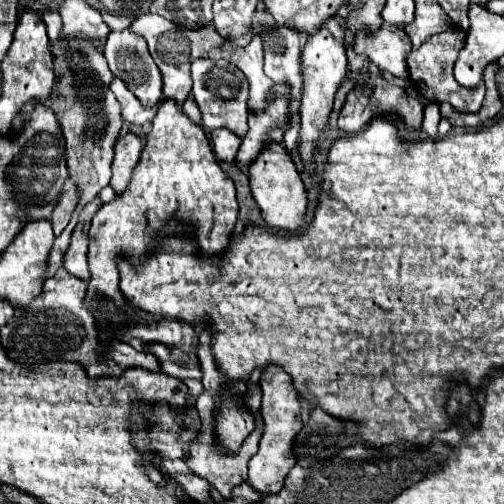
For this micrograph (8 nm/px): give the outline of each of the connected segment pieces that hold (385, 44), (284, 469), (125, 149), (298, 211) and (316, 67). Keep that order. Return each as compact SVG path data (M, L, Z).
M382 24L374 34L360 32L354 42L358 54L366 54L380 72L388 72L394 78L408 78L408 54L410 40L406 32L392 24Z
M276 364L266 366L262 370L260 378L262 388L262 408L260 414L264 418L264 434L260 440L258 452L248 462L248 482L252 488L256 488L260 494L276 494L284 486L284 478L294 466L292 454L292 442L298 430L302 428L302 408L300 398L296 394L296 388L292 386L292 378L288 378L288 372Z
M128 132L128 134L118 138L118 142L114 146L112 180L110 180L110 186L114 188L116 194L122 194L128 188L132 170L136 168L140 154L142 154L142 142L136 134Z
M272 142L264 150L264 154L260 154L260 158L256 158L256 162L252 162L248 172L250 172L252 196L260 208L264 222L270 228L278 228L278 230L300 230L304 226L304 218L306 218L308 196L306 196L306 188L302 184L302 178L296 170L292 158L284 150L284 144Z
M330 18L312 38L308 38L302 50L302 106L300 106L300 156L312 158L314 146L328 126L330 114L334 110L334 94L346 78L346 52L344 52L344 28L346 22L342 18Z

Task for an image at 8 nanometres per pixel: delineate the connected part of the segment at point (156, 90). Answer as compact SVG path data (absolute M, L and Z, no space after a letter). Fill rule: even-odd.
M128 30L120 32L110 32L106 46L104 46L104 58L112 70L112 74L120 74L126 86L132 90L132 94L142 102L142 106L152 108L160 98L162 98L162 80L160 80L160 70L152 62L152 56L148 54L148 46L142 36L136 36Z

